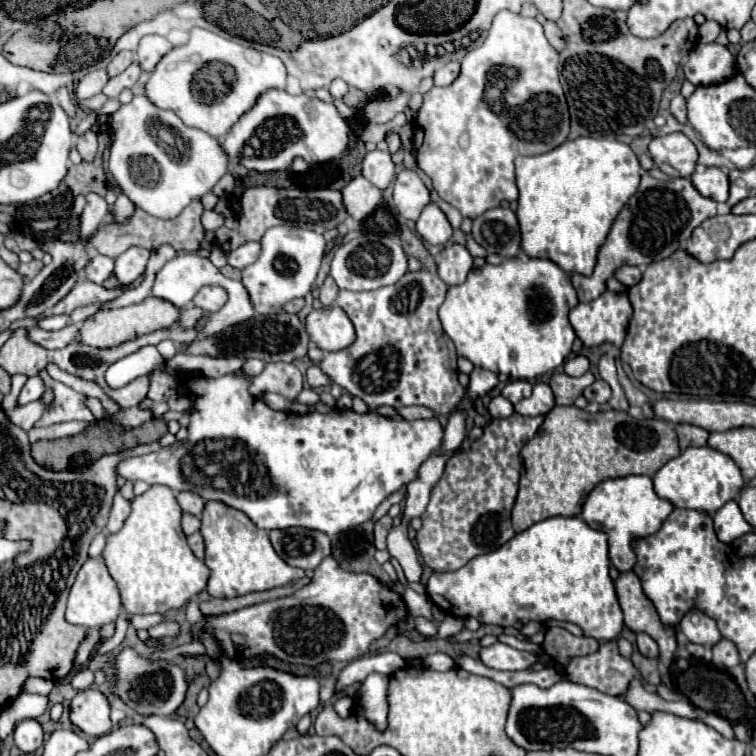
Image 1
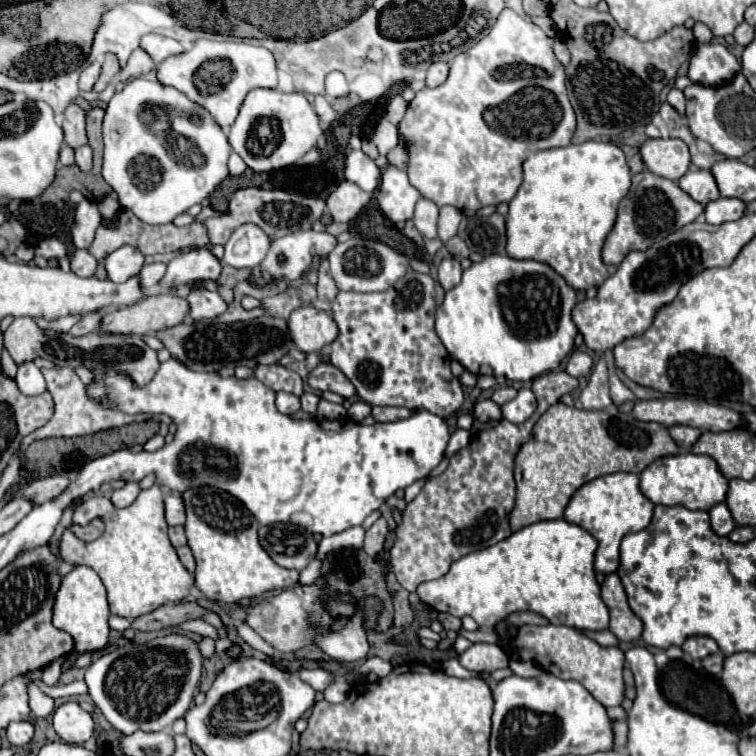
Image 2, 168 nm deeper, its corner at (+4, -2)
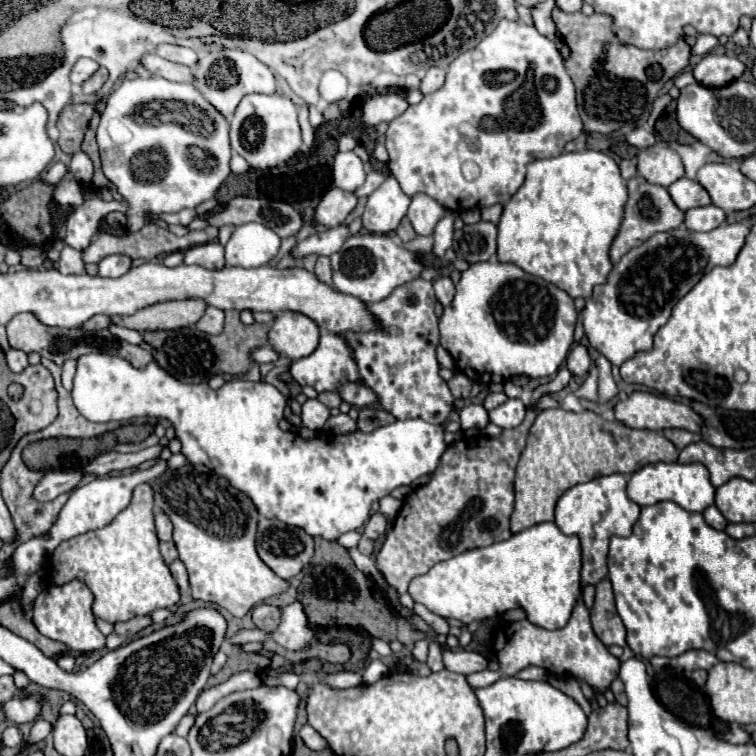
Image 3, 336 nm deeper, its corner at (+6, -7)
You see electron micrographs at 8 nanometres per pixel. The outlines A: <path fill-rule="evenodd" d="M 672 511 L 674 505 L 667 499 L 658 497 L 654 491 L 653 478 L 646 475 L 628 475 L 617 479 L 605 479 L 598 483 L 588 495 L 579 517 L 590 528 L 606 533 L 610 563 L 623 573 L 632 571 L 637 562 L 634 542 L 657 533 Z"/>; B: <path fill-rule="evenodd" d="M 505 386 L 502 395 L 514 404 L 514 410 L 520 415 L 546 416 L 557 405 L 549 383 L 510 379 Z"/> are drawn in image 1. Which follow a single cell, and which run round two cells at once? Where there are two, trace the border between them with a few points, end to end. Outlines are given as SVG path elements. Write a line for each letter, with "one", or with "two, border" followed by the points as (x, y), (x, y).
A: one
B: two, border (534, 381), (530, 394), (514, 404)

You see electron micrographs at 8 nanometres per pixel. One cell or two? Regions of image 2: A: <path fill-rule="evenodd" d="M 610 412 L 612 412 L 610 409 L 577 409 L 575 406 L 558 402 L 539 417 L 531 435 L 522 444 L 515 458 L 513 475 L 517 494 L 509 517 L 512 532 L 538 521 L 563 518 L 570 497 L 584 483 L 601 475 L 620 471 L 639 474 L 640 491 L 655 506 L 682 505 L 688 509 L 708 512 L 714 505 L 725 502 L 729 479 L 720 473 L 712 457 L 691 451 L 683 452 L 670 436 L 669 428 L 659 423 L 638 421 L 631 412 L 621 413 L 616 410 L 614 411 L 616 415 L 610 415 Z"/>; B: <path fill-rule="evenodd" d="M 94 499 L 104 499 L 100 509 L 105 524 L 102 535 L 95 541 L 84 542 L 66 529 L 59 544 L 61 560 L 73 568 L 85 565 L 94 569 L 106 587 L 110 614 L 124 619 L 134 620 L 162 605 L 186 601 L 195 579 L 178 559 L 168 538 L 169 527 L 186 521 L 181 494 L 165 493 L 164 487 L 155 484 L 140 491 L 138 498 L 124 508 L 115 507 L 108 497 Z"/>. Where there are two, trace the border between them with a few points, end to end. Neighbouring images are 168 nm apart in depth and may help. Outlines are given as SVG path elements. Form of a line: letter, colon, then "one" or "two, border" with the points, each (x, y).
A: two, border (682, 451), (656, 458), (639, 474)
B: two, border (164, 492), (164, 517), (165, 522), (169, 526)

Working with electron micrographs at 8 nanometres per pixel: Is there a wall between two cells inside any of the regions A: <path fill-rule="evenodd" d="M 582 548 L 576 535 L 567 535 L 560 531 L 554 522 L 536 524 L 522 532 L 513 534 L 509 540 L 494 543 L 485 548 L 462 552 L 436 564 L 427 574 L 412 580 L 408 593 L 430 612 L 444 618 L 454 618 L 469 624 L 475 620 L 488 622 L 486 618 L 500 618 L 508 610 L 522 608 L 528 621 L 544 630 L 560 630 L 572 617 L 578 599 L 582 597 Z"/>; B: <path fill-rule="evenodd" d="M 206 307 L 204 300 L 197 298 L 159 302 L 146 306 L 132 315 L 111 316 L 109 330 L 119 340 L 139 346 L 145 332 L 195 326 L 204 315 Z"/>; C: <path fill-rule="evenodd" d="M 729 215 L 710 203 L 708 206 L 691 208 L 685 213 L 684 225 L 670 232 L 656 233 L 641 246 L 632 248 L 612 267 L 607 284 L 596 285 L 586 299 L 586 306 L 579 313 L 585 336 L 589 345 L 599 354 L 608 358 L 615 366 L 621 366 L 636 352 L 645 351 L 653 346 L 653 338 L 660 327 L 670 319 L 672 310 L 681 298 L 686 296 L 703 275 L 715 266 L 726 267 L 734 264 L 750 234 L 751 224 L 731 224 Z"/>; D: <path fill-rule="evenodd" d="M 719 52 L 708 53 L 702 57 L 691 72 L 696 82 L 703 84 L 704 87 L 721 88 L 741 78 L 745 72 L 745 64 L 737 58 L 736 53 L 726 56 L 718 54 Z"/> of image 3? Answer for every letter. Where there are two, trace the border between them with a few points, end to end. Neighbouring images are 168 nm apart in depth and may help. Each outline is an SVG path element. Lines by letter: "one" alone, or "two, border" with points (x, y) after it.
A: one
B: two, border (111, 325), (117, 324), (135, 329), (142, 335)
C: two, border (728, 221), (707, 231), (696, 231), (684, 225)
D: one

